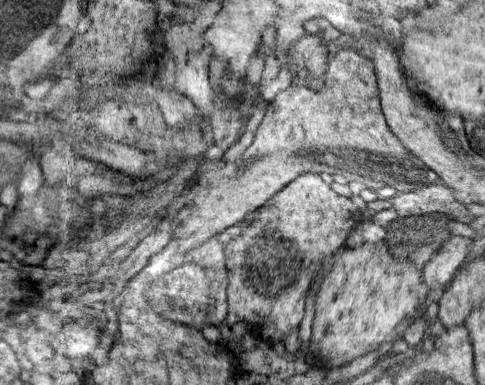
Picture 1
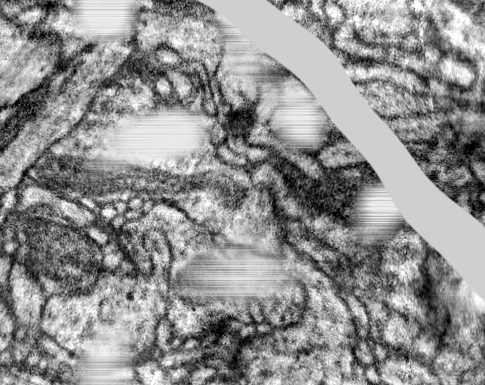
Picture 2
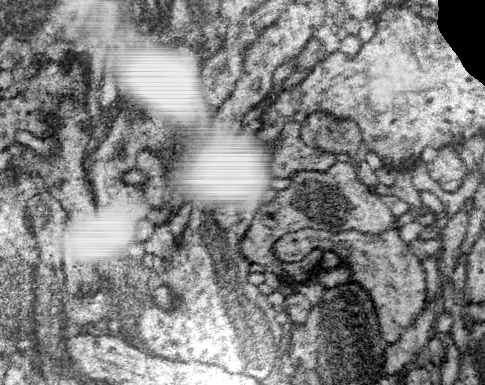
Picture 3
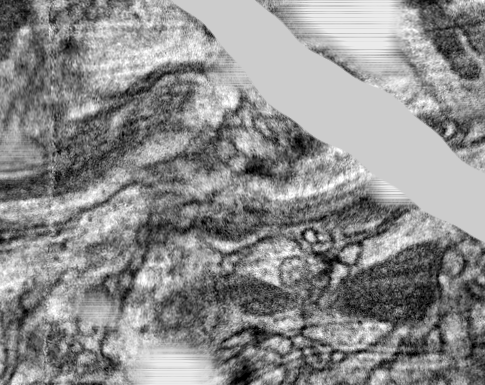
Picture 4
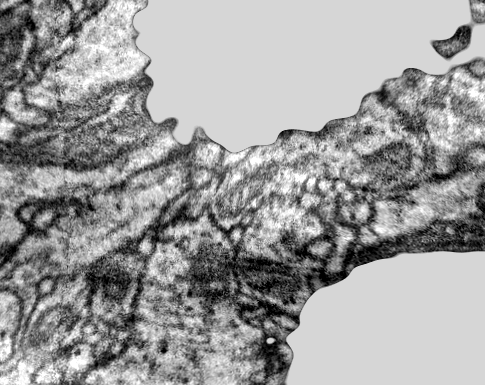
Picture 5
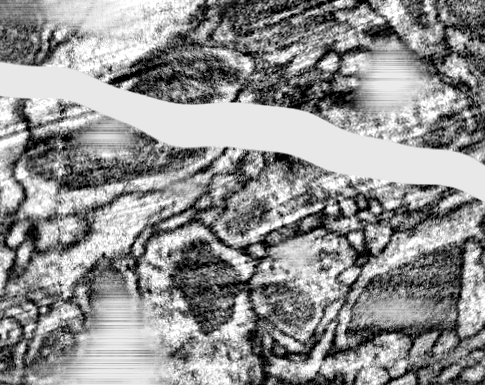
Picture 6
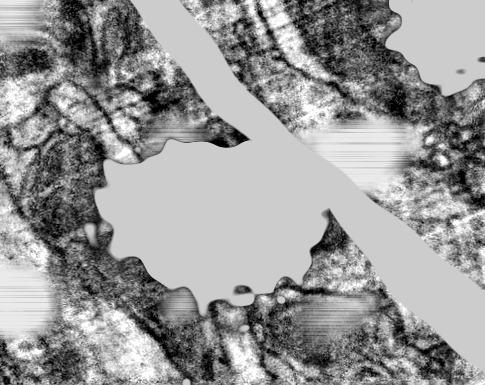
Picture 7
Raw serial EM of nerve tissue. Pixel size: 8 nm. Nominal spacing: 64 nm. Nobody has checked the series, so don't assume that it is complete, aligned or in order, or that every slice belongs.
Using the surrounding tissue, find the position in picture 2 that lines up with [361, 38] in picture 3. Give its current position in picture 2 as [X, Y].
[364, 363]

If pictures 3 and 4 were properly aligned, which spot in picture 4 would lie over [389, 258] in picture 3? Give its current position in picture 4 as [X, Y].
[327, 326]

